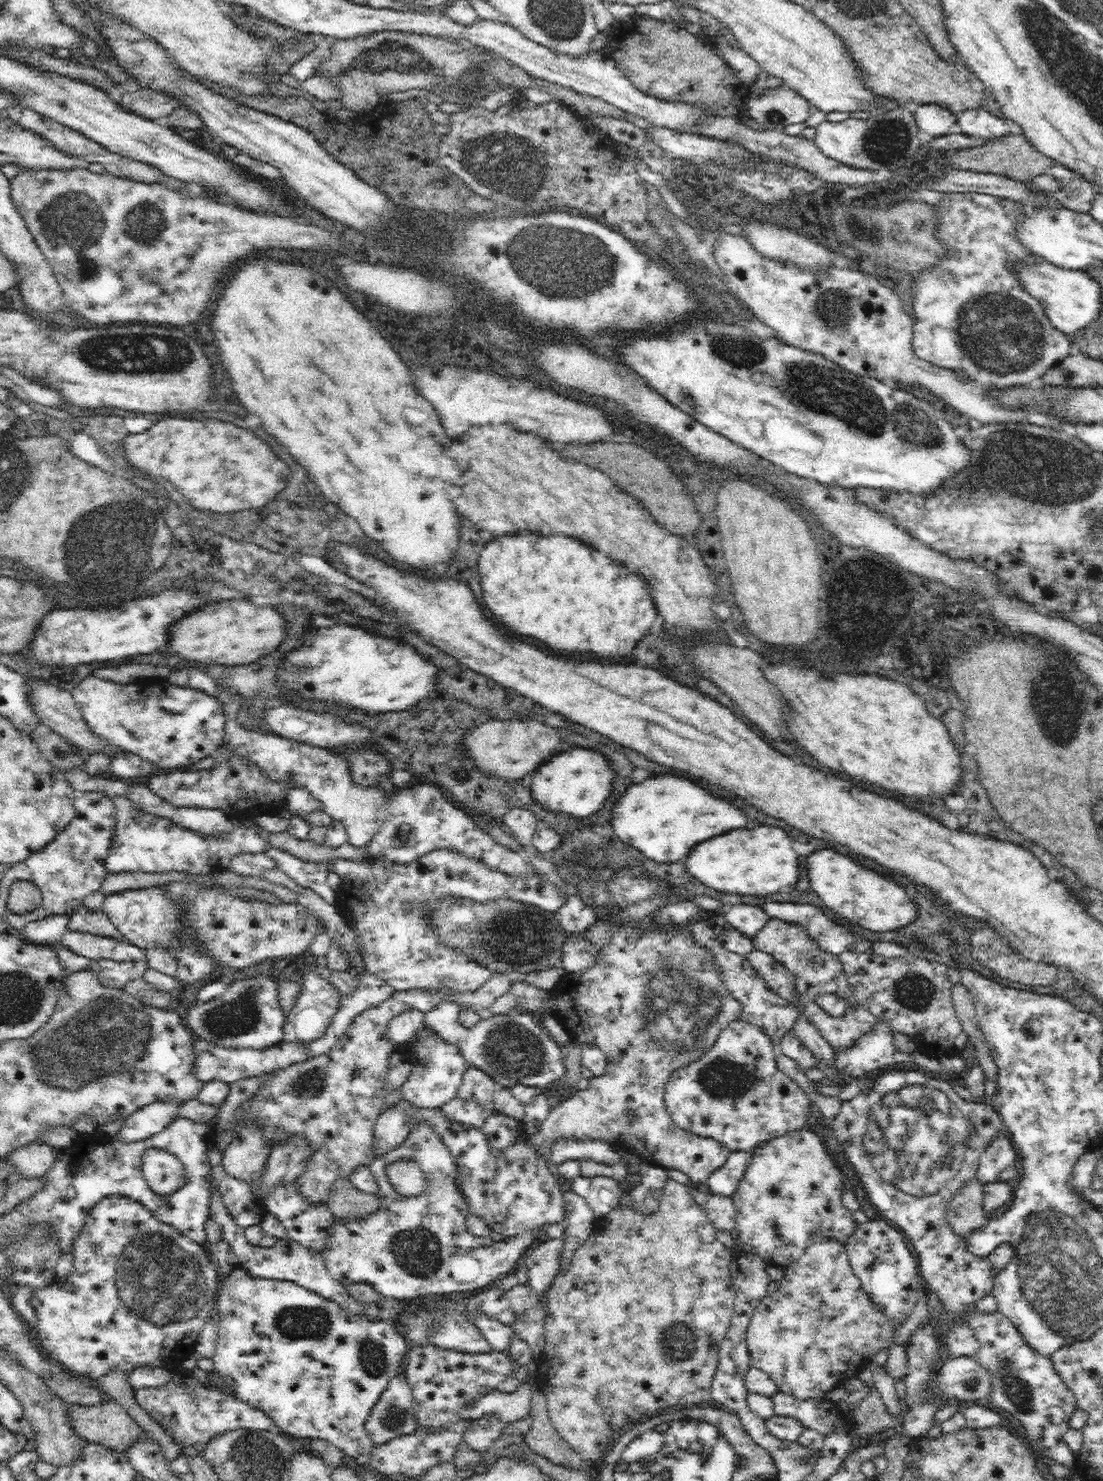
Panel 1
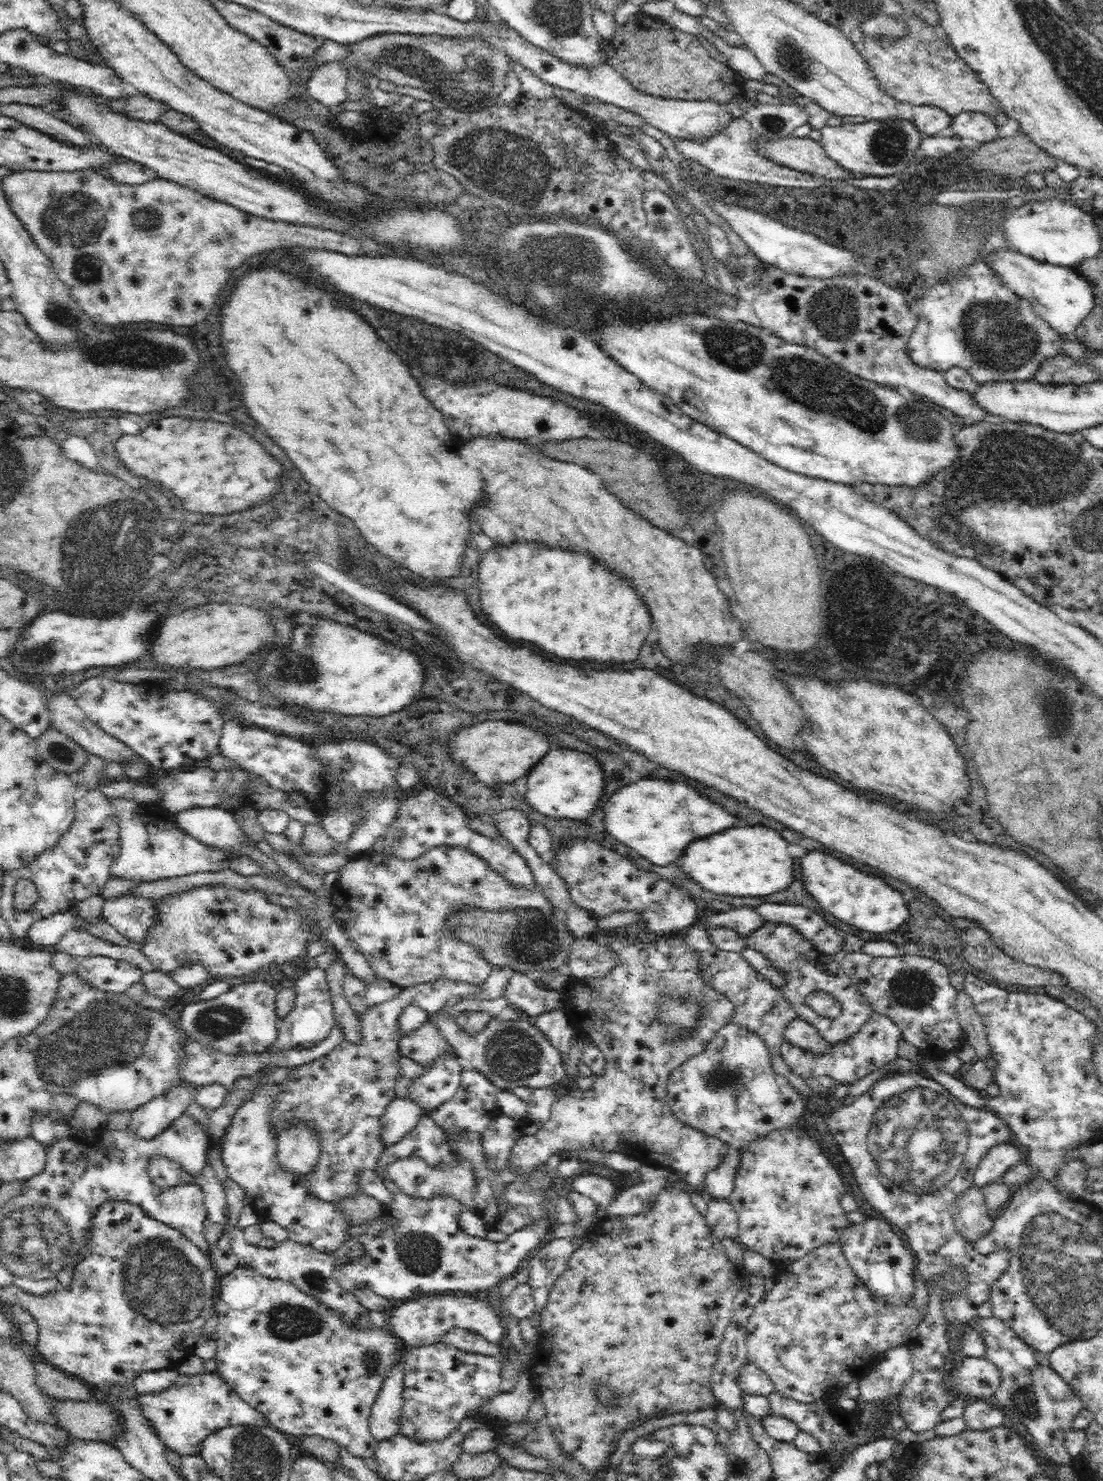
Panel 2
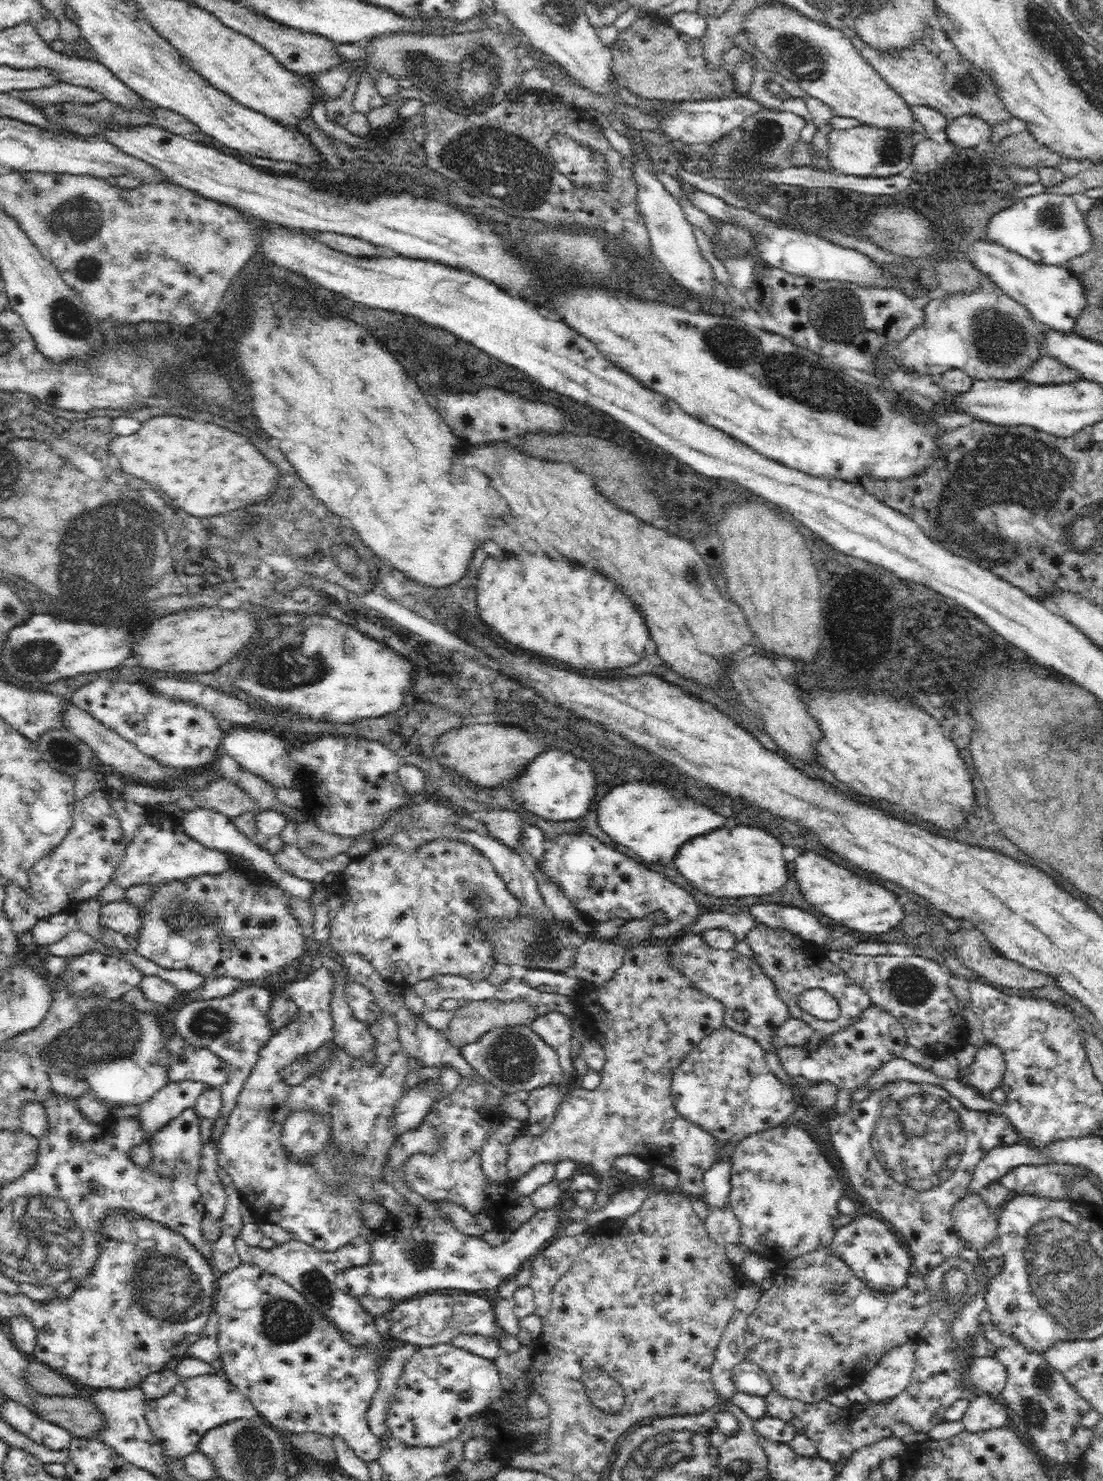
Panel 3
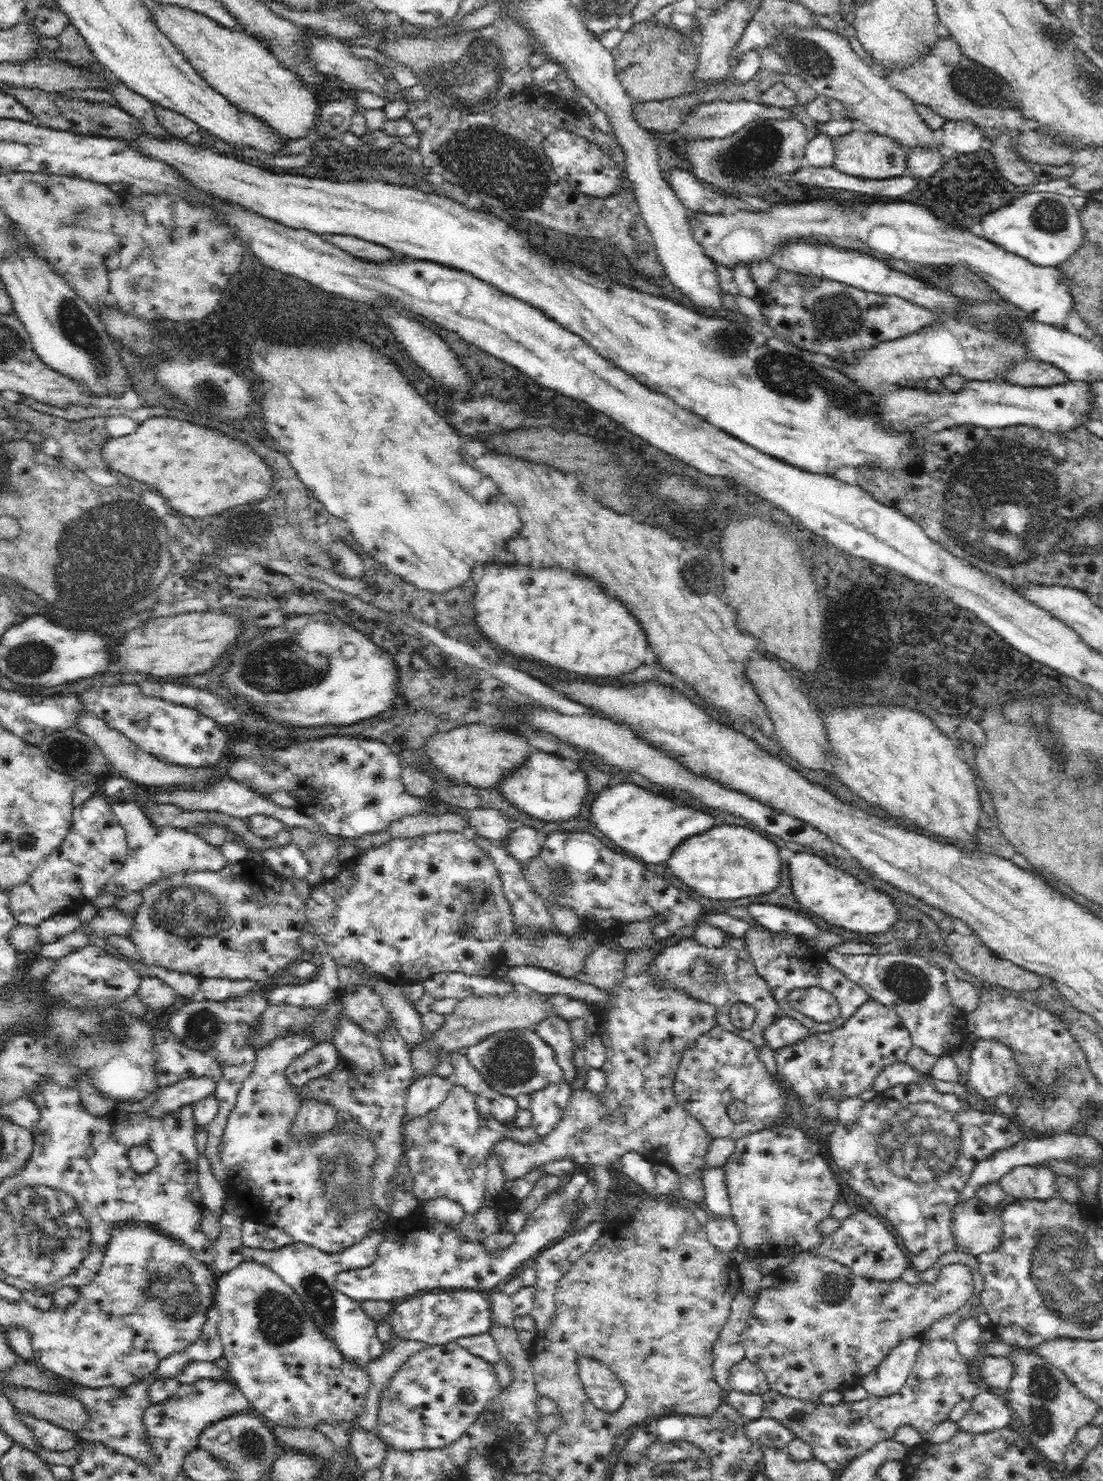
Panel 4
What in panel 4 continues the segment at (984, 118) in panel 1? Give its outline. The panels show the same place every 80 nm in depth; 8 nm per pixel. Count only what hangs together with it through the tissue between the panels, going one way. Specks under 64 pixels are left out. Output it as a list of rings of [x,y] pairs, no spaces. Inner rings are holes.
[[[946,120],[941,128],[944,134],[943,145],[946,148],[952,148],[960,155],[972,155],[981,149],[982,133],[976,126],[970,126],[966,122]]]

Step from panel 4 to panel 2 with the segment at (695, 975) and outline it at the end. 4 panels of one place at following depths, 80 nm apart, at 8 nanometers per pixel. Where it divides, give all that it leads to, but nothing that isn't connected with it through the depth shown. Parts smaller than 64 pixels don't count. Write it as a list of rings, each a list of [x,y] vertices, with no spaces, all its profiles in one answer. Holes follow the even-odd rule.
[[[694,925],[689,927],[682,936],[685,949],[694,950],[700,956],[698,971],[693,971],[696,977],[700,978],[708,989],[712,989],[712,992],[726,997],[732,1003],[732,1014],[728,1018],[728,1023],[756,1035],[766,1045],[769,1052],[780,1056],[780,1047],[783,1043],[780,1040],[780,1034],[784,1032],[786,1024],[795,1017],[794,1009],[780,994],[780,989],[772,984],[772,980],[768,980],[766,976],[754,969],[741,953],[714,947],[714,944],[710,943],[708,930]]]

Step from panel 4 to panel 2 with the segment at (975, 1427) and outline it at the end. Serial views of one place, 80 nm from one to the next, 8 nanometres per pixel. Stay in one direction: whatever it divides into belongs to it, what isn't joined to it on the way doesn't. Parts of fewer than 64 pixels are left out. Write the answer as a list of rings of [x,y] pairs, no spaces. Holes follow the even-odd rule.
[[[985,1398],[969,1399],[963,1420],[966,1430],[990,1430],[1000,1428],[1004,1422],[1004,1412],[1000,1406],[993,1402],[987,1402]]]

